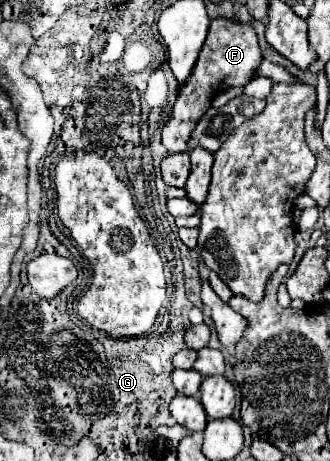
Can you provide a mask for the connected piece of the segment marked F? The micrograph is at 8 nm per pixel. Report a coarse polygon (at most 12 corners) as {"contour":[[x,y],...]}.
{"contour":[[213,20],[163,128],[185,152],[211,98],[245,86],[263,56],[251,26]]}

